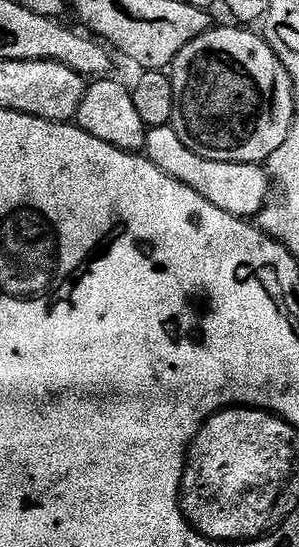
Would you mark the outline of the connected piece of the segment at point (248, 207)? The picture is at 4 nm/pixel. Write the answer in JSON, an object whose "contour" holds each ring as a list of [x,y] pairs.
{"contour":[[[170,125],[150,128],[143,151],[145,158],[157,165],[157,169],[161,169],[166,178],[181,181],[189,189],[201,193],[205,201],[217,205],[217,209],[225,209],[225,213],[236,215],[238,219],[250,220],[258,216],[259,210],[267,206],[273,191],[266,166],[258,163],[226,163],[201,157],[184,145],[181,137],[177,137],[175,128]]]}

